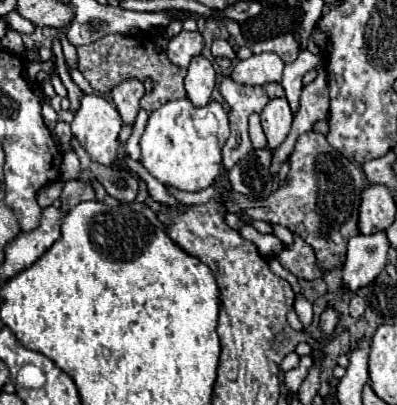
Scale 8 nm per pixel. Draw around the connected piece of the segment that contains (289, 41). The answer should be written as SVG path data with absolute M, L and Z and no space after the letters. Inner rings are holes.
M286 33L286 35L280 35L280 37L274 37L274 39L266 39L266 41L258 41L252 45L252 51L254 53L264 53L264 51L272 51L276 53L284 63L292 63L296 61L300 49L298 49L298 43L296 39Z

